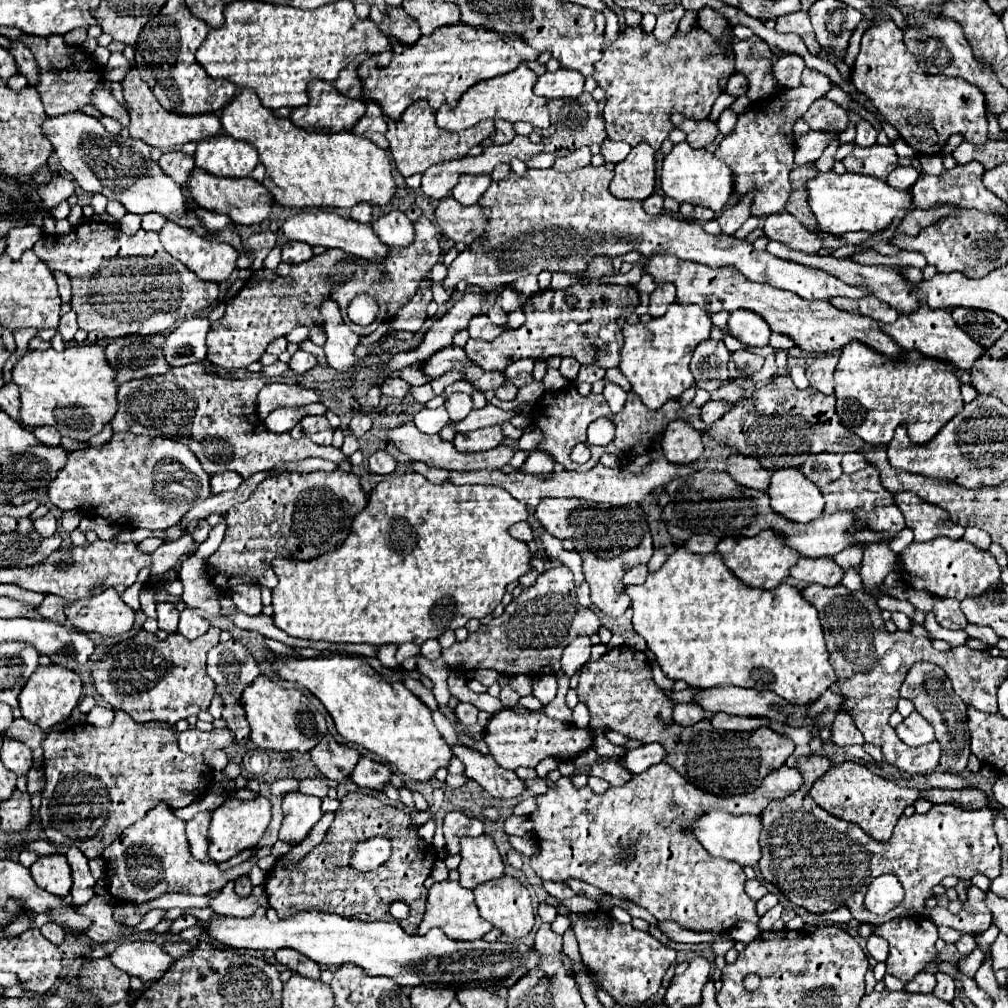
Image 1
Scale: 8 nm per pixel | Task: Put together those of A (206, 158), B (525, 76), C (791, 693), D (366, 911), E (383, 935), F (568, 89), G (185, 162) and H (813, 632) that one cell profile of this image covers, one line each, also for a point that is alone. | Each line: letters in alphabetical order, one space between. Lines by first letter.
A
B
C H
D
E
F
G

